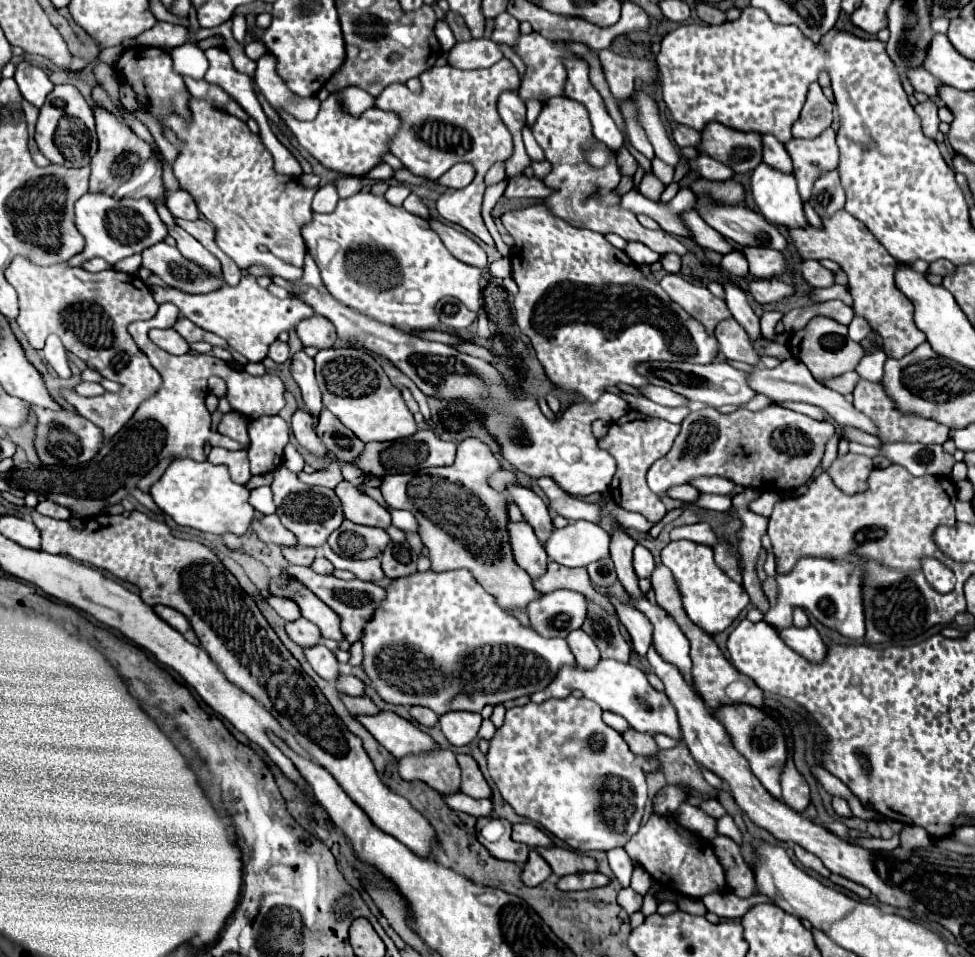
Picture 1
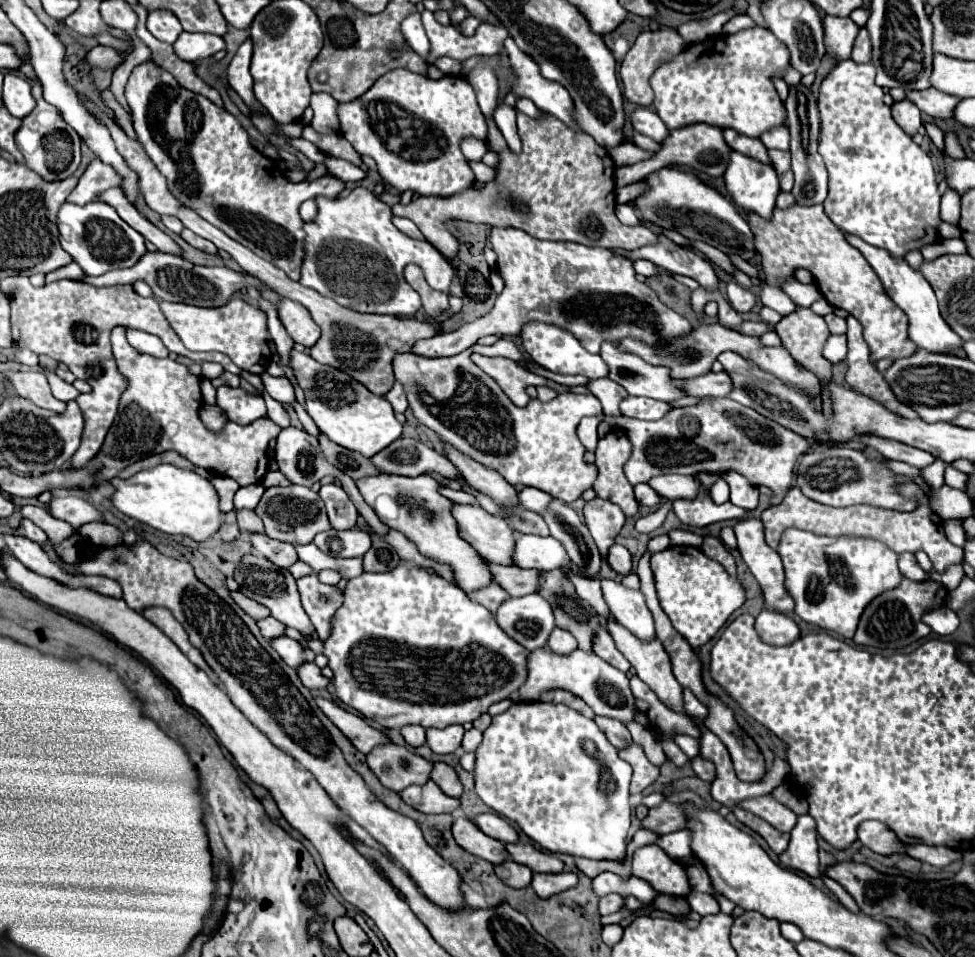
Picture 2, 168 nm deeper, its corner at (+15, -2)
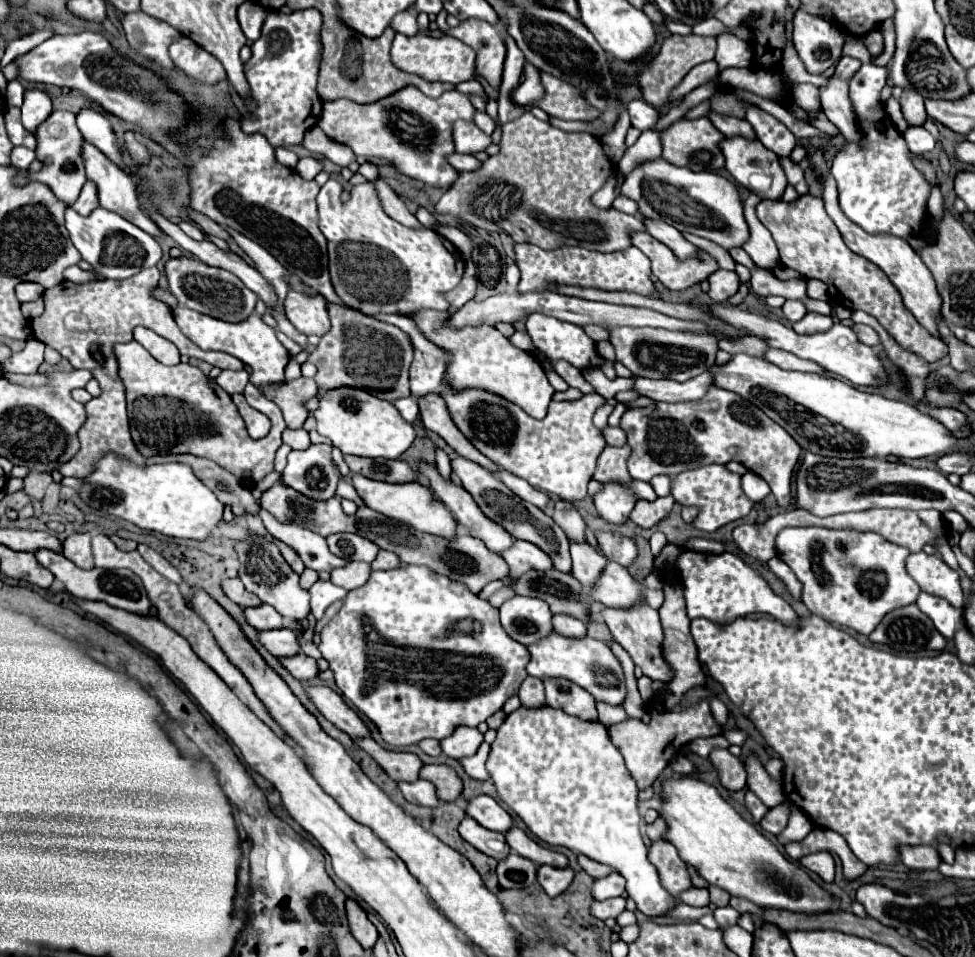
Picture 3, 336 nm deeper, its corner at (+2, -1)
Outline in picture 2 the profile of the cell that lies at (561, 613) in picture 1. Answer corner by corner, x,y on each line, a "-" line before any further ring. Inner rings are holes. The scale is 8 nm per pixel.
535,594
521,598
507,598
497,614
499,626
527,650
543,648
555,628
551,604

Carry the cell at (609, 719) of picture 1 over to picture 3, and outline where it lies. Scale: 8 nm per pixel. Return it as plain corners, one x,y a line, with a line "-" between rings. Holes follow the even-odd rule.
546,677
542,681
546,687
546,705
562,709
584,721
598,721
596,701
586,689
562,677

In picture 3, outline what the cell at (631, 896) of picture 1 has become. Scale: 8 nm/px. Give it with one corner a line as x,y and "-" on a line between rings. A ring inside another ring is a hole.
614,897
614,899
606,899
606,901
594,901
590,905
590,913
598,919
608,919
608,917
618,917
626,907
626,899
624,897

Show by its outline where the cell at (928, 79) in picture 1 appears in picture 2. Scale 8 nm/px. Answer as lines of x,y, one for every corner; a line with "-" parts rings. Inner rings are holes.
937,88
909,90
907,98
913,104
917,104
921,112
927,112
933,118
951,118
953,116
953,108
959,102
957,96
949,96
945,92
939,92

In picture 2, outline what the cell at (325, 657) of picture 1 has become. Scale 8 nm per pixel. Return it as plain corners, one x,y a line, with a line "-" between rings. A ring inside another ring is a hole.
281,636
281,638
275,638
271,640
271,646
279,652
279,656
283,658
283,662
291,668
299,668
305,660
303,660
303,646
287,636

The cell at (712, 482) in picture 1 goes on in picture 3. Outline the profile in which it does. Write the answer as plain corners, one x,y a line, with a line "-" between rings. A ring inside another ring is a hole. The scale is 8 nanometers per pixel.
656,475
654,479
650,479
650,485
658,497
666,497
670,493
670,477
666,475

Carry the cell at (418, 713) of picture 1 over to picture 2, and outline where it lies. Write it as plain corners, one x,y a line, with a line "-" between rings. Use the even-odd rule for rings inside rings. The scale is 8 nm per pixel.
409,724
409,726
401,728
401,734
403,734
405,742
411,746
421,746
425,742
425,728
421,728
419,724

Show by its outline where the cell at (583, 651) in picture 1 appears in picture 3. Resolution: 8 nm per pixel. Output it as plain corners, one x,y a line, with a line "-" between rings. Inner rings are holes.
554,615
552,619
554,631
566,637
584,637
586,635
586,625
570,615

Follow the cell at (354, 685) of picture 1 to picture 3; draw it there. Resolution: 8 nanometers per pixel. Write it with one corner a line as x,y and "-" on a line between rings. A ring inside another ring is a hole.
298,653
294,657
280,657
278,659
282,667
286,667
296,679
300,681
306,681
306,679
314,679
318,675
318,669
316,669
316,659
304,655
304,653

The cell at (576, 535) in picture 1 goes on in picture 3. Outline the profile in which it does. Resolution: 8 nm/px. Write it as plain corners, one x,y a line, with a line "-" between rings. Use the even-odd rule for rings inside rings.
516,541
508,551
502,553
502,557
506,559
506,563
510,567
510,573
514,577
526,573
528,569
546,571
546,569
552,567
550,557
528,541

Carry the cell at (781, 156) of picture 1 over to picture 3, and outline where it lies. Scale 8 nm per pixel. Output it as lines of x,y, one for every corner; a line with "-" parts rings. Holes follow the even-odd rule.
710,113
708,119
714,123
716,129
722,129
724,137
734,137
734,135
754,137
754,131
746,119
734,119
734,115
728,117
728,115
710,115

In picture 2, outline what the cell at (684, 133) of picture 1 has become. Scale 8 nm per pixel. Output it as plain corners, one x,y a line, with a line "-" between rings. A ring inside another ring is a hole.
637,108
633,114
631,114
631,122
633,122
633,128
645,136
649,136
651,140
655,142
663,142
667,136
669,136
669,128
663,124
663,120
657,116
655,110
649,110
649,108

